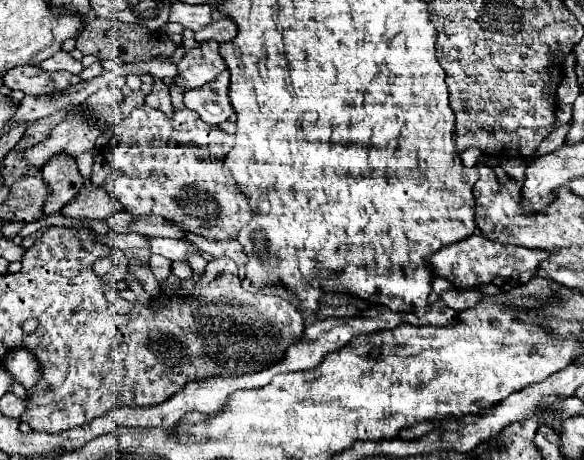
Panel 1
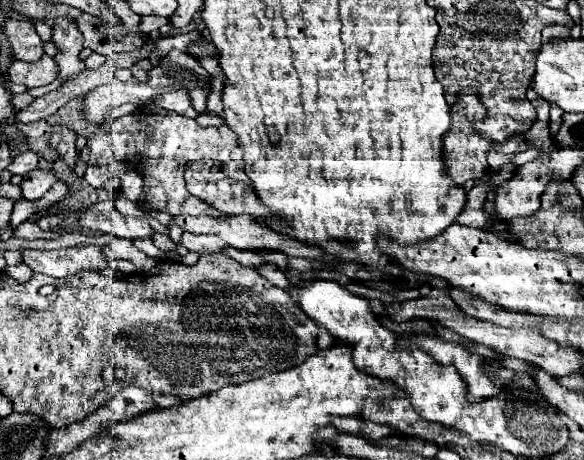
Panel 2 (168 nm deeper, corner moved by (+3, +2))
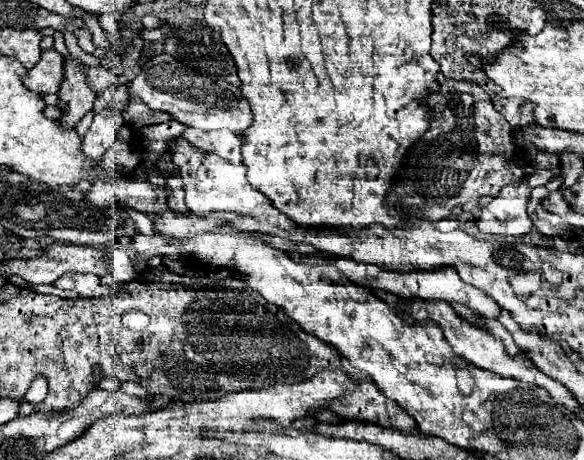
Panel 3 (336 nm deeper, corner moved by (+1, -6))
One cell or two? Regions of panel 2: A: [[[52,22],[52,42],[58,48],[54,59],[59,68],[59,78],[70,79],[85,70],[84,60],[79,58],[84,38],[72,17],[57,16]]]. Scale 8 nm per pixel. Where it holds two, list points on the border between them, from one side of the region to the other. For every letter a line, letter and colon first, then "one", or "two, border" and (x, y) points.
A: one

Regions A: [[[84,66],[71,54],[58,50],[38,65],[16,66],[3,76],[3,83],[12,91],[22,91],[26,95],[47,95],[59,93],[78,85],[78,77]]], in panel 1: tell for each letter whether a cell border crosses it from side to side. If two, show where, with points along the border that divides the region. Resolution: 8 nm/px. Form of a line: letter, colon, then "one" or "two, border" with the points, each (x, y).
A: two, border (36, 65), (47, 71), (66, 70), (77, 75)

